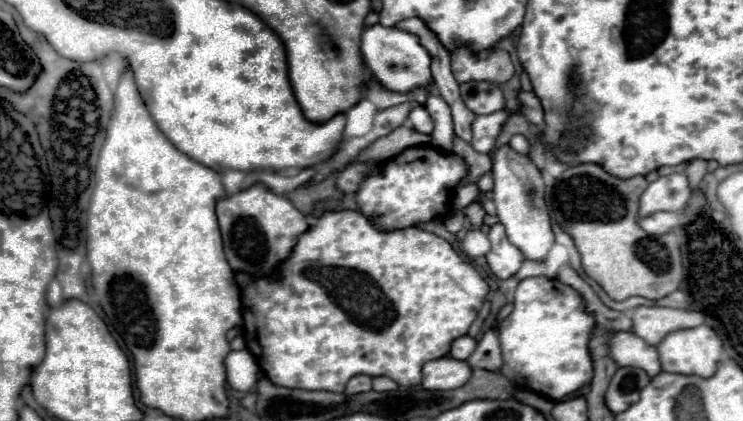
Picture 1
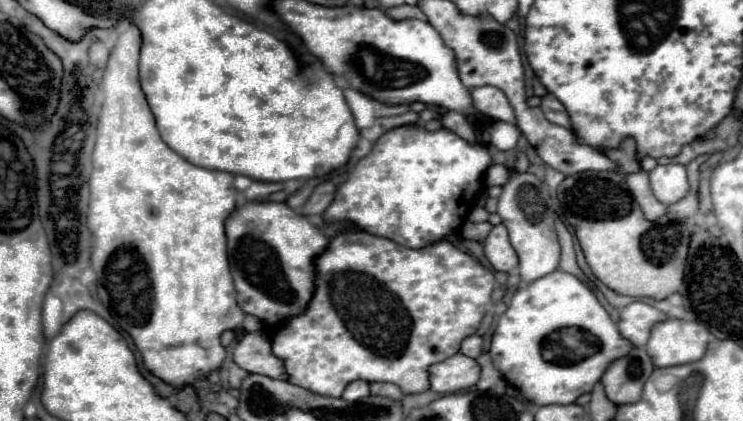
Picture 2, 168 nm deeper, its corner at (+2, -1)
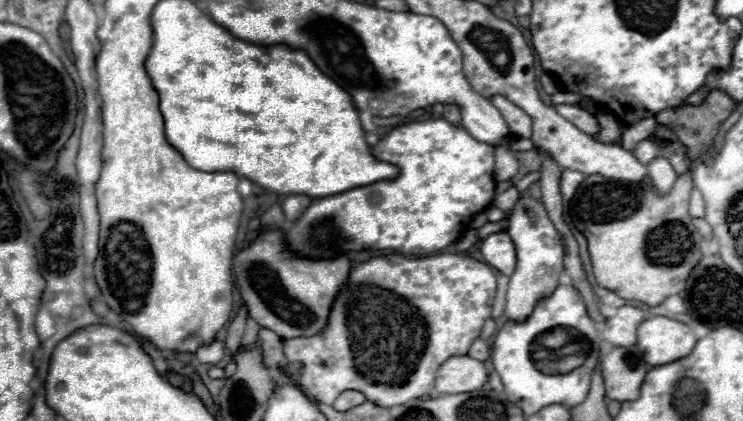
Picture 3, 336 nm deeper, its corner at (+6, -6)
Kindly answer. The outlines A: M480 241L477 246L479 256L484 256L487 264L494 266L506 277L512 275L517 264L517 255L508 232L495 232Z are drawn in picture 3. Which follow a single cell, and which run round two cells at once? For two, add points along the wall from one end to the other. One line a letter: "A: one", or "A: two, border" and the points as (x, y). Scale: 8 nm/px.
A: one

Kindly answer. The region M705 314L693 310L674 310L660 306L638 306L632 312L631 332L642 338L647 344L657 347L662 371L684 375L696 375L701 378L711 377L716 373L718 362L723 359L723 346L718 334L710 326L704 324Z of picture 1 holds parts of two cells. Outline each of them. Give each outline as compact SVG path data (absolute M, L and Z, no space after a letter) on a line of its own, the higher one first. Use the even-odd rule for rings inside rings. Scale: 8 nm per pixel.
M638 306L632 312L631 332L647 344L657 347L660 341L674 330L704 324L705 314L693 310L674 310L660 306Z
M702 324L692 328L674 330L657 344L662 371L684 375L711 377L716 373L718 362L723 359L723 346L718 334L710 326Z

